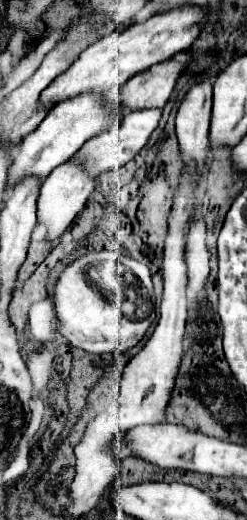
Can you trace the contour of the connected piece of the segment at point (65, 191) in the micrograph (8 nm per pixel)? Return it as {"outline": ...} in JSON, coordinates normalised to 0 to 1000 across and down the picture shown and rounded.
{"outline":[[[279,306],[271,313],[239,317],[198,340],[166,352],[158,383],[150,383],[150,429],[174,429],[190,437],[182,460],[215,463],[239,460],[263,440],[287,433],[287,425],[312,417],[312,410],[344,398],[352,379],[385,363],[385,337],[360,337],[328,325],[328,313],[304,306]]]}

